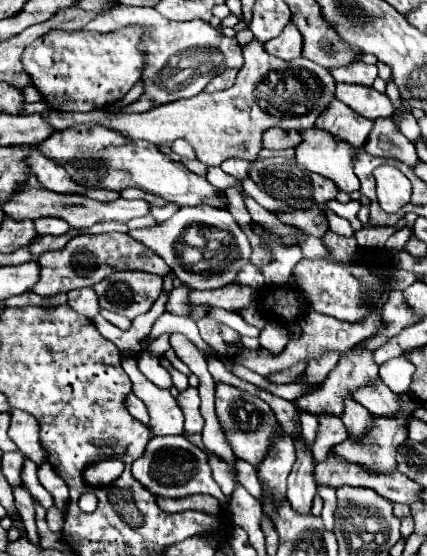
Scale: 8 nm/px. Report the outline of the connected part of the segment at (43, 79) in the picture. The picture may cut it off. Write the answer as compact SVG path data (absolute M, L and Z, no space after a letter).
M127 26L111 34L53 30L29 44L21 62L31 84L49 108L61 112L91 112L117 102L139 82L143 72L139 44L139 26Z

